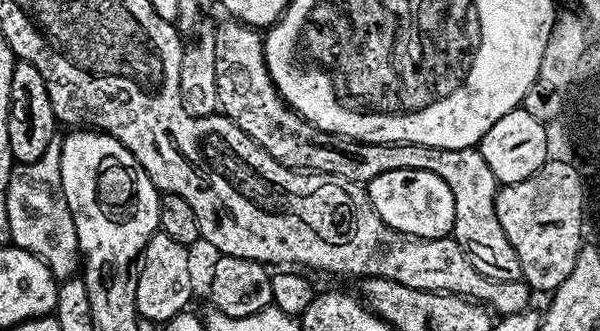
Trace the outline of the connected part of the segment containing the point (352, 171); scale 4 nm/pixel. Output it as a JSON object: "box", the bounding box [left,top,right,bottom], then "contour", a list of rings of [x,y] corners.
{"box":[215,19,522,281],"contour":[[[224,19],[216,25],[215,71],[218,83],[219,108],[246,135],[263,147],[274,159],[291,169],[329,173],[351,181],[367,183],[386,171],[428,169],[450,187],[454,195],[454,223],[451,236],[482,275],[499,281],[519,281],[522,274],[518,251],[510,245],[502,223],[498,221],[496,191],[498,182],[494,171],[486,167],[479,148],[443,149],[418,143],[366,143],[327,133],[314,127],[305,117],[289,109],[272,82],[264,58],[264,42],[253,26],[235,19]]]}

